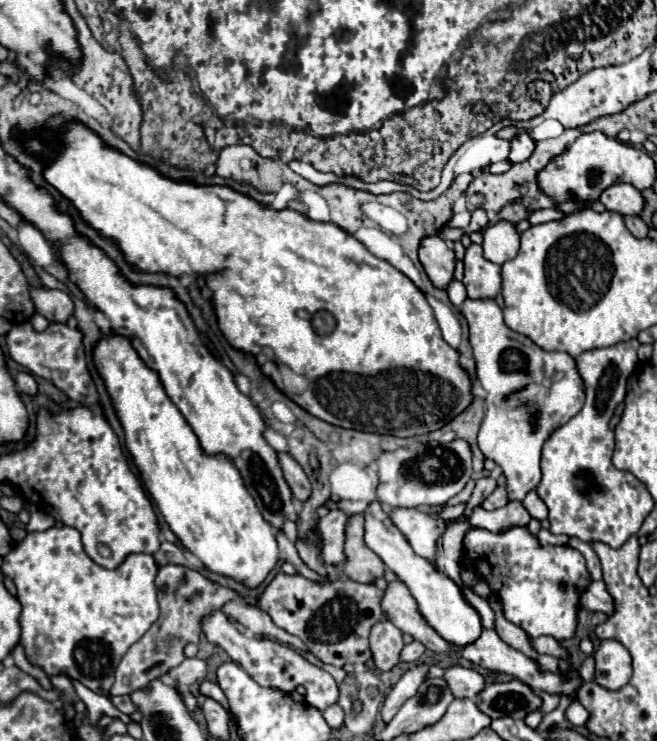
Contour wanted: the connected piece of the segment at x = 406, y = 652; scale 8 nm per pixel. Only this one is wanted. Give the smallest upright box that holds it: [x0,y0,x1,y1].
[400,641,424,663]

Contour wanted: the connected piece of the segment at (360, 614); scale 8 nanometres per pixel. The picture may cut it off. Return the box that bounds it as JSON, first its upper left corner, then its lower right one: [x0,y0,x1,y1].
[258,573,388,665]

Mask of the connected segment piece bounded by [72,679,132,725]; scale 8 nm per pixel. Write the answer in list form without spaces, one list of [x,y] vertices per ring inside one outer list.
[[[72,679],[72,685],[76,689],[76,695],[86,703],[86,709],[88,709],[88,717],[90,717],[90,723],[96,725],[100,715],[112,715],[112,717],[120,717],[124,723],[132,723],[130,715],[124,715],[120,711],[116,711],[116,707],[110,703],[110,699],[106,695],[98,695],[98,693],[92,693],[86,685],[80,685],[80,681]]]

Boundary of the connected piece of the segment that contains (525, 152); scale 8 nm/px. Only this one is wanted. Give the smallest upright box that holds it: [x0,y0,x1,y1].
[510,133,536,163]

